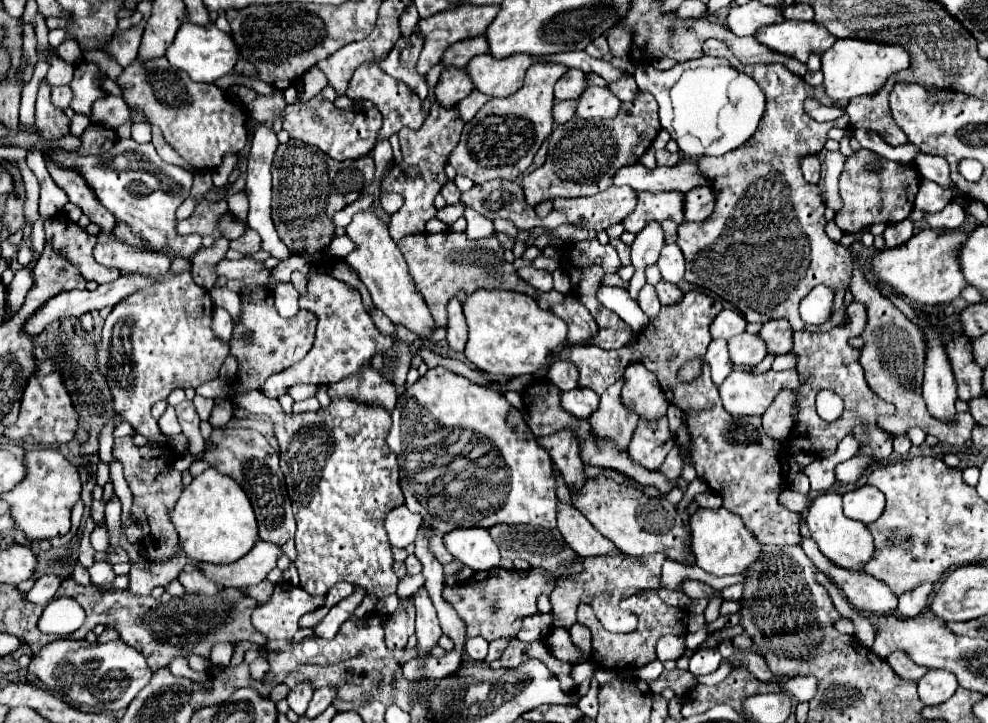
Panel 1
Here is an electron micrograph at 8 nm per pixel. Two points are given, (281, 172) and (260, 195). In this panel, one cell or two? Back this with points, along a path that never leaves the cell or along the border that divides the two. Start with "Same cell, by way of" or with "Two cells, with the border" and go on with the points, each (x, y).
Two cells, with the border (281, 145), (276, 149), (271, 168), (271, 218), (280, 239), (288, 246), (291, 254)

